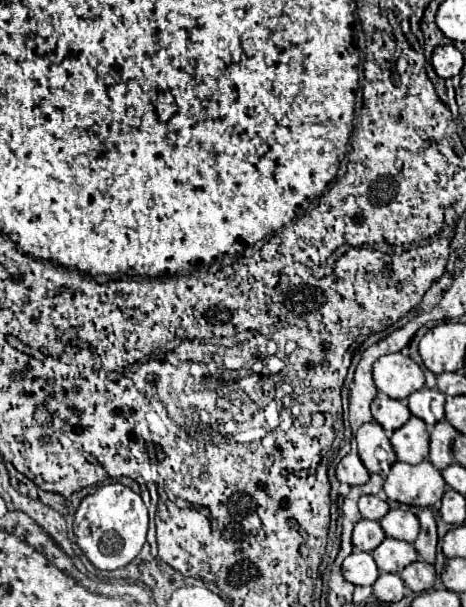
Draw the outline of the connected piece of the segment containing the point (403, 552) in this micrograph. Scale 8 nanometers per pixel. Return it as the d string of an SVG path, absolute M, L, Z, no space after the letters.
M384 539L374 551L372 557L380 571L400 573L406 565L418 559L418 553L412 543L402 543L400 539Z

